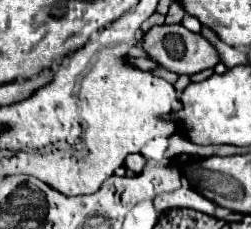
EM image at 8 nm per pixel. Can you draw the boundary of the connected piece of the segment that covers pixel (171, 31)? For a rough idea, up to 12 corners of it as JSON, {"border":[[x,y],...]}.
{"border":[[157,25],[139,47],[177,75],[215,67],[219,55],[183,25]]}

